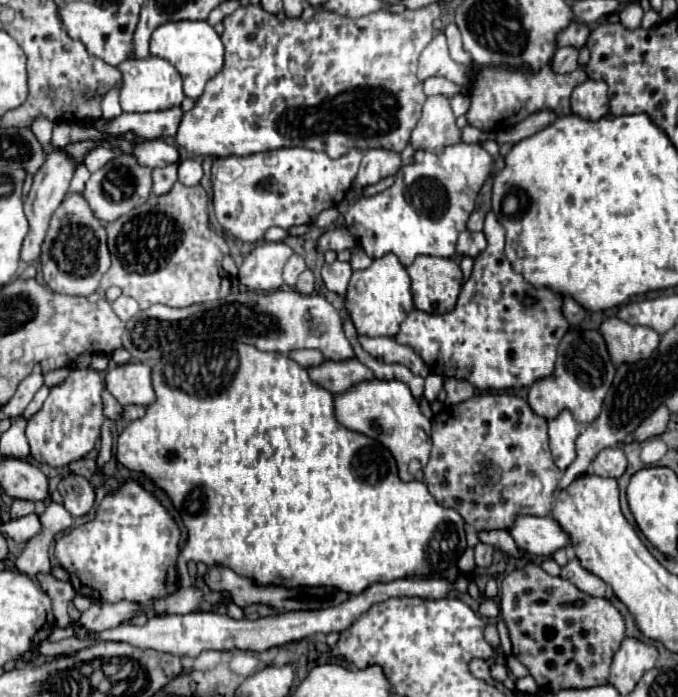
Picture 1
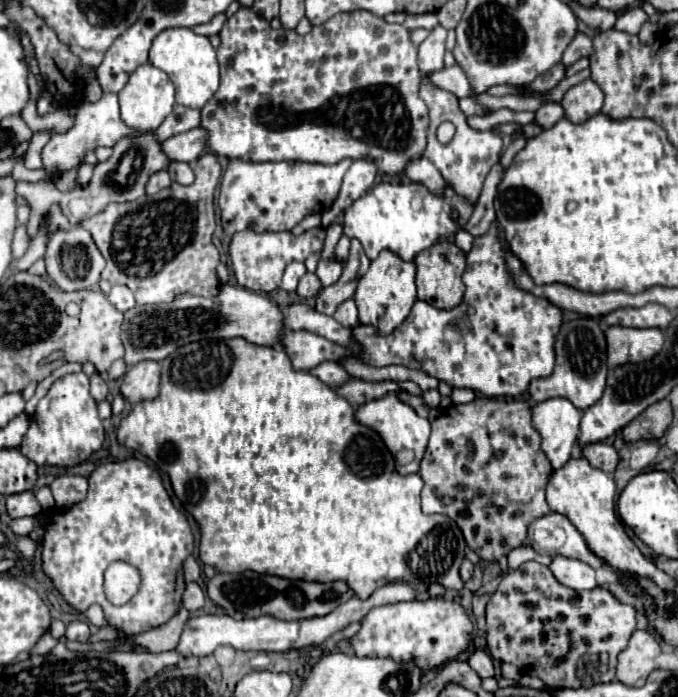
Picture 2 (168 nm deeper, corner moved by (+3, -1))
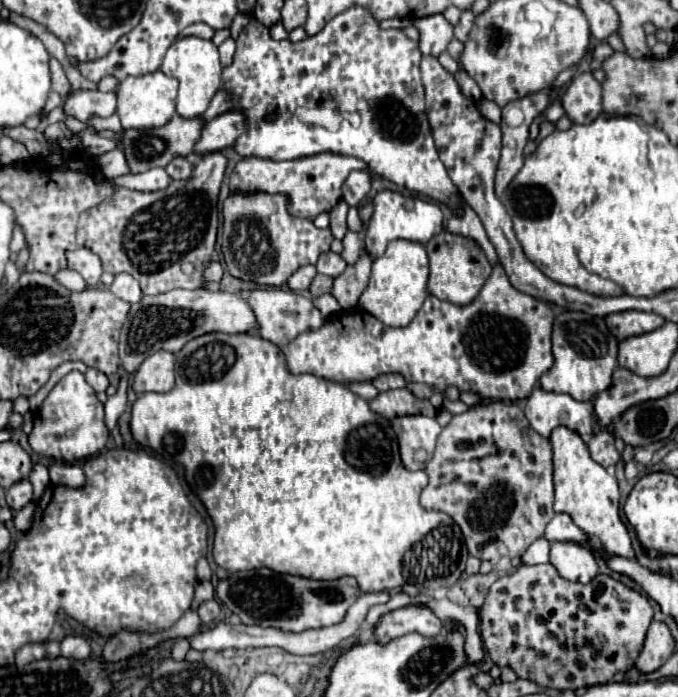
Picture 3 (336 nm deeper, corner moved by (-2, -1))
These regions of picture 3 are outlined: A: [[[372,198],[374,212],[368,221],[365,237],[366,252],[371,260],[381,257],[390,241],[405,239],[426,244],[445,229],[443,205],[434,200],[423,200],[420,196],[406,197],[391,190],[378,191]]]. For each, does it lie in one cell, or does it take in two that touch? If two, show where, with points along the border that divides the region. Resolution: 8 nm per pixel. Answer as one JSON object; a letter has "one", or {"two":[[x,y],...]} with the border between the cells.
{"A":"one"}

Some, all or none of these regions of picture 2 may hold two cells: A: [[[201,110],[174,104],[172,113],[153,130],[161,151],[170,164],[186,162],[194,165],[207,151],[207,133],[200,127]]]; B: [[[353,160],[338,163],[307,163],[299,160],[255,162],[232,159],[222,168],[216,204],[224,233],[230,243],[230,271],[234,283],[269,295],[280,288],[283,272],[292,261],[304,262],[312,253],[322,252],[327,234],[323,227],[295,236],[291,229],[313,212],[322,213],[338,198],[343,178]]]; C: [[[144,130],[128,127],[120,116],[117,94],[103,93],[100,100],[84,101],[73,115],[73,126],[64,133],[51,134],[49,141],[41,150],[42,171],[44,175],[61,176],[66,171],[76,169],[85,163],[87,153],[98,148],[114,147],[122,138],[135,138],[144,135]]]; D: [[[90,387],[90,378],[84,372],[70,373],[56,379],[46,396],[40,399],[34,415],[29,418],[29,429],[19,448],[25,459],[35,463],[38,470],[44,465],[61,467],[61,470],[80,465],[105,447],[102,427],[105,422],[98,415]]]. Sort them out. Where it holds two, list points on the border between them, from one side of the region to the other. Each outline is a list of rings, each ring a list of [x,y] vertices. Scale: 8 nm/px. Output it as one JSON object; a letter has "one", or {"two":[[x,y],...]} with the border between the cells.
{"A":{"two":[[198,126],[174,134],[161,144]]},"B":{"two":[[290,232],[287,230],[255,232],[247,229],[236,232],[228,239]]},"C":"one","D":"one"}

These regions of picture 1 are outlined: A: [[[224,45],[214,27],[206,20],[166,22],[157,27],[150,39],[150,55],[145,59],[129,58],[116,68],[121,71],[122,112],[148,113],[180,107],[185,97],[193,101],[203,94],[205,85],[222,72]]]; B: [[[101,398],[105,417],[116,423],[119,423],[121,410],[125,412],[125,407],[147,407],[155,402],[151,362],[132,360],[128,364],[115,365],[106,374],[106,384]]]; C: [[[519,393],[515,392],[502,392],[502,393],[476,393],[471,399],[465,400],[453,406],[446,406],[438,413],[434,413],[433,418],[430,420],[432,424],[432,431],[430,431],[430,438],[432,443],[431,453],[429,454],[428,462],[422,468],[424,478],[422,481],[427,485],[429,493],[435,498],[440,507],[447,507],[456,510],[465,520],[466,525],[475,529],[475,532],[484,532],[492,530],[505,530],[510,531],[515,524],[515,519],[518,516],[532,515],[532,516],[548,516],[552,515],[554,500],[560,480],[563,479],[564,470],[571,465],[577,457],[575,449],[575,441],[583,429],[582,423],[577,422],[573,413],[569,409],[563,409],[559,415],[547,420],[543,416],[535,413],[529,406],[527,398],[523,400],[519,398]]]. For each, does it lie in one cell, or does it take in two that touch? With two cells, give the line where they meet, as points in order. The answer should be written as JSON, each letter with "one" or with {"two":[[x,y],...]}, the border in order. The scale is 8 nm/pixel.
{"A":{"two":[[150,55],[161,57],[178,72],[185,96]]},"B":{"two":[[104,388],[115,398],[125,406]]},"C":{"two":[[548,420],[546,422],[546,429],[549,451],[554,463],[563,471]]}}

